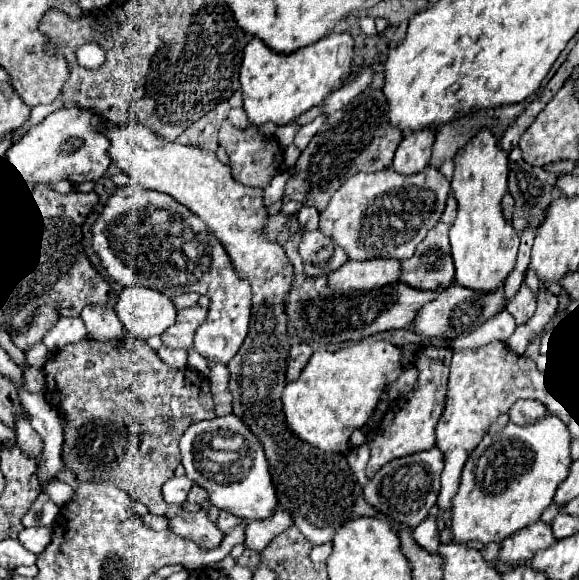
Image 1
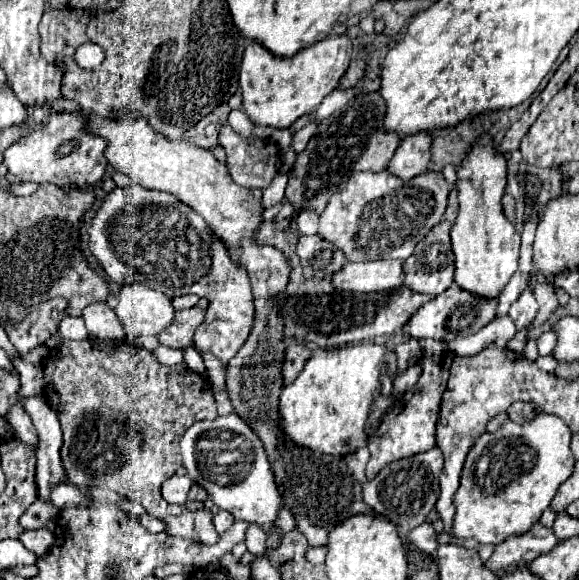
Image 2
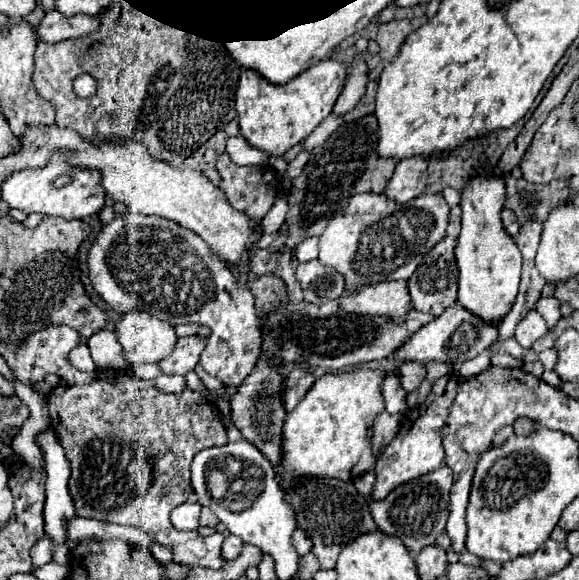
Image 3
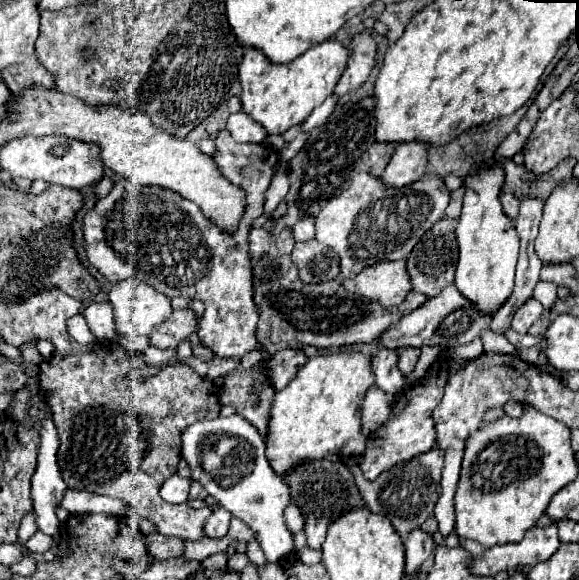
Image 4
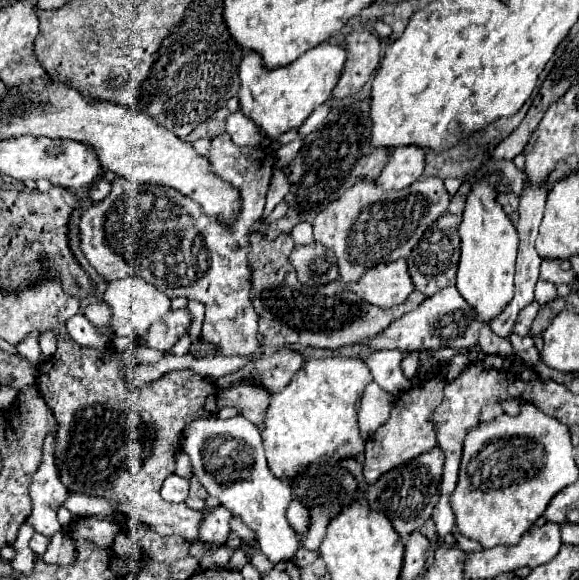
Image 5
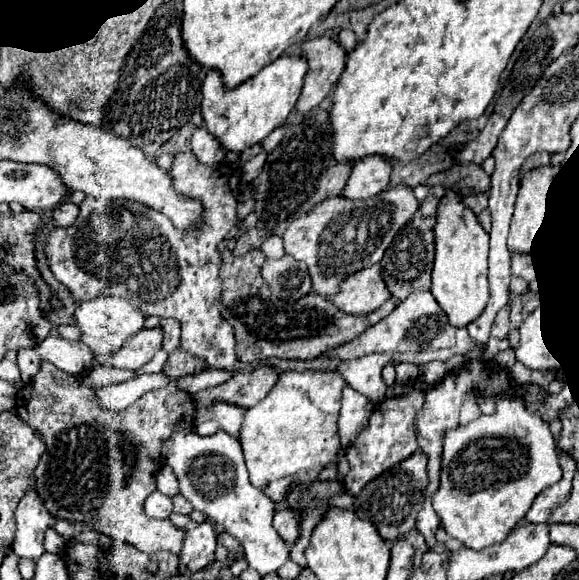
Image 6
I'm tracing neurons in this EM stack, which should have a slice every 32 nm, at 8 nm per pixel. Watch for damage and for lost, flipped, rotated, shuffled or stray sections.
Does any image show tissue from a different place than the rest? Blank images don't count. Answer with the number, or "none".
none

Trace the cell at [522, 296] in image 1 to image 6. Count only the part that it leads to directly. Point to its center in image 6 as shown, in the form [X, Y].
[500, 330]

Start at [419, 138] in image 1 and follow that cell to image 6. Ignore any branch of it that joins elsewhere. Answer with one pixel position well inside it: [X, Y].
[371, 175]

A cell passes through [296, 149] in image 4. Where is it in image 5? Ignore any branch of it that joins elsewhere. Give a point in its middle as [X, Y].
[288, 152]

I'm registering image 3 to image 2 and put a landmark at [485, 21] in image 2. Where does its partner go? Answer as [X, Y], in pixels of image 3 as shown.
[479, 38]

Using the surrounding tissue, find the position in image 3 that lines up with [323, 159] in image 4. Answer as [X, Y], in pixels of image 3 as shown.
[322, 181]

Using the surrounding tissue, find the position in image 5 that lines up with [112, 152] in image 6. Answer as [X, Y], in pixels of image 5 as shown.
[145, 133]

